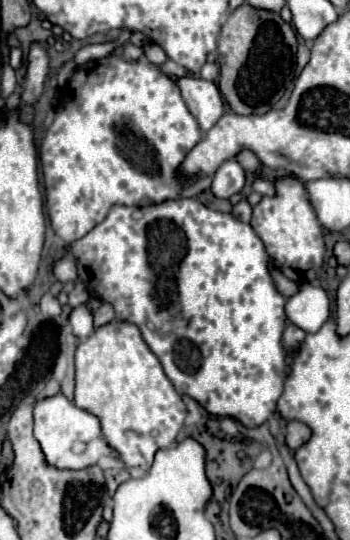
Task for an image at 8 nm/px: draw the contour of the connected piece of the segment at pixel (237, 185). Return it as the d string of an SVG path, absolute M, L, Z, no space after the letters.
M229 159L225 161L213 175L213 185L211 185L211 191L215 197L221 197L221 199L229 199L231 195L239 193L245 185L245 171L243 167Z

